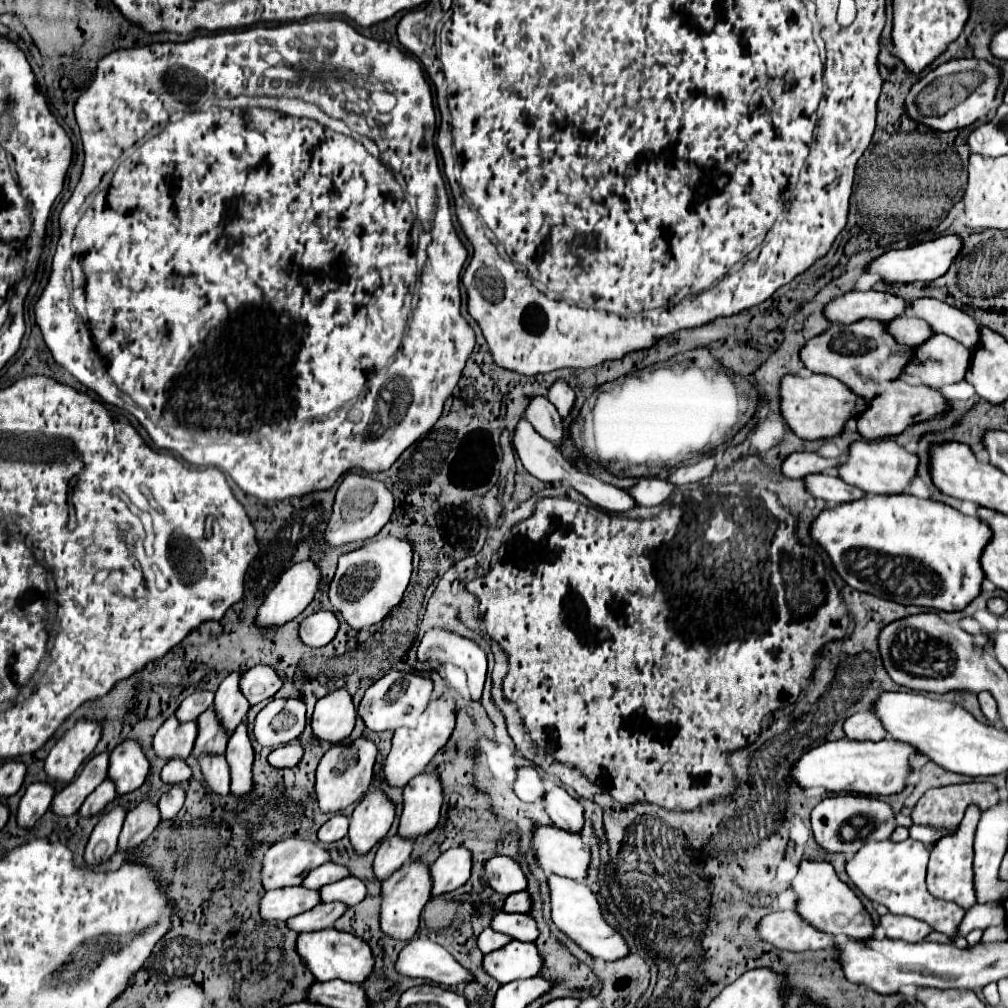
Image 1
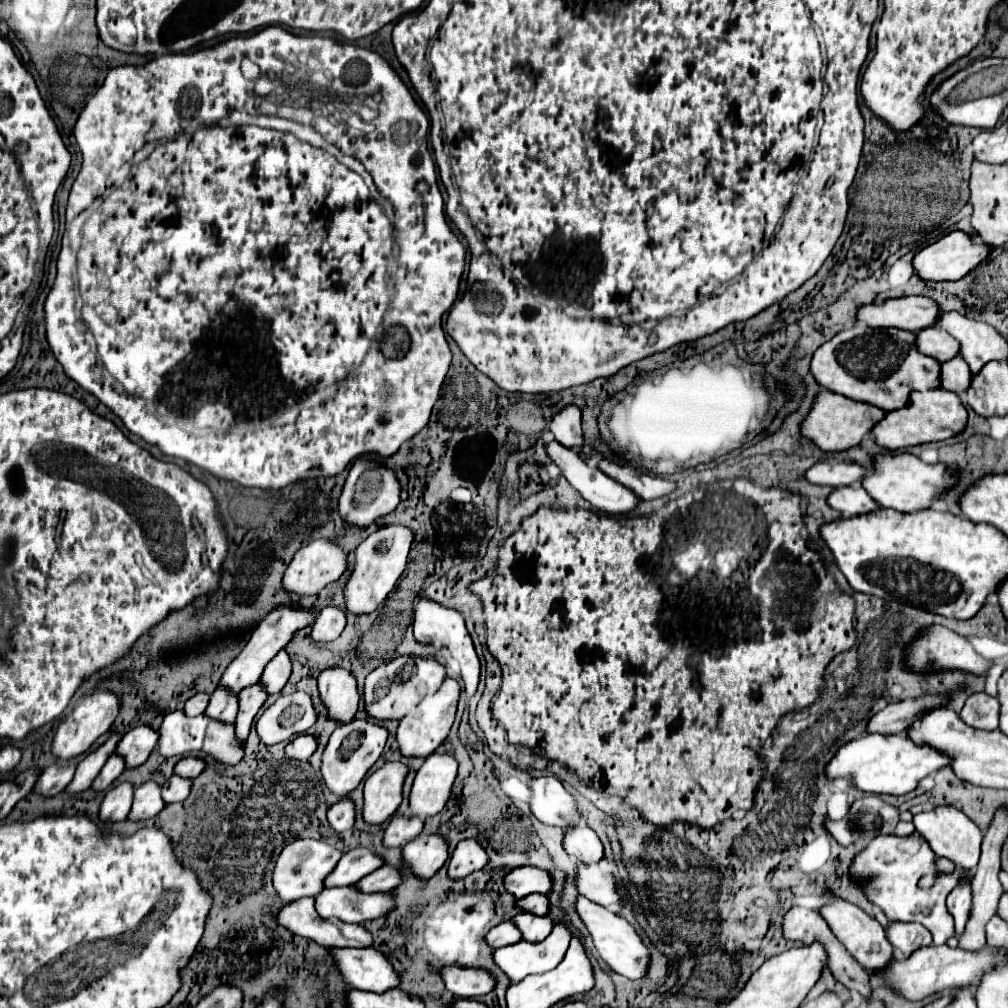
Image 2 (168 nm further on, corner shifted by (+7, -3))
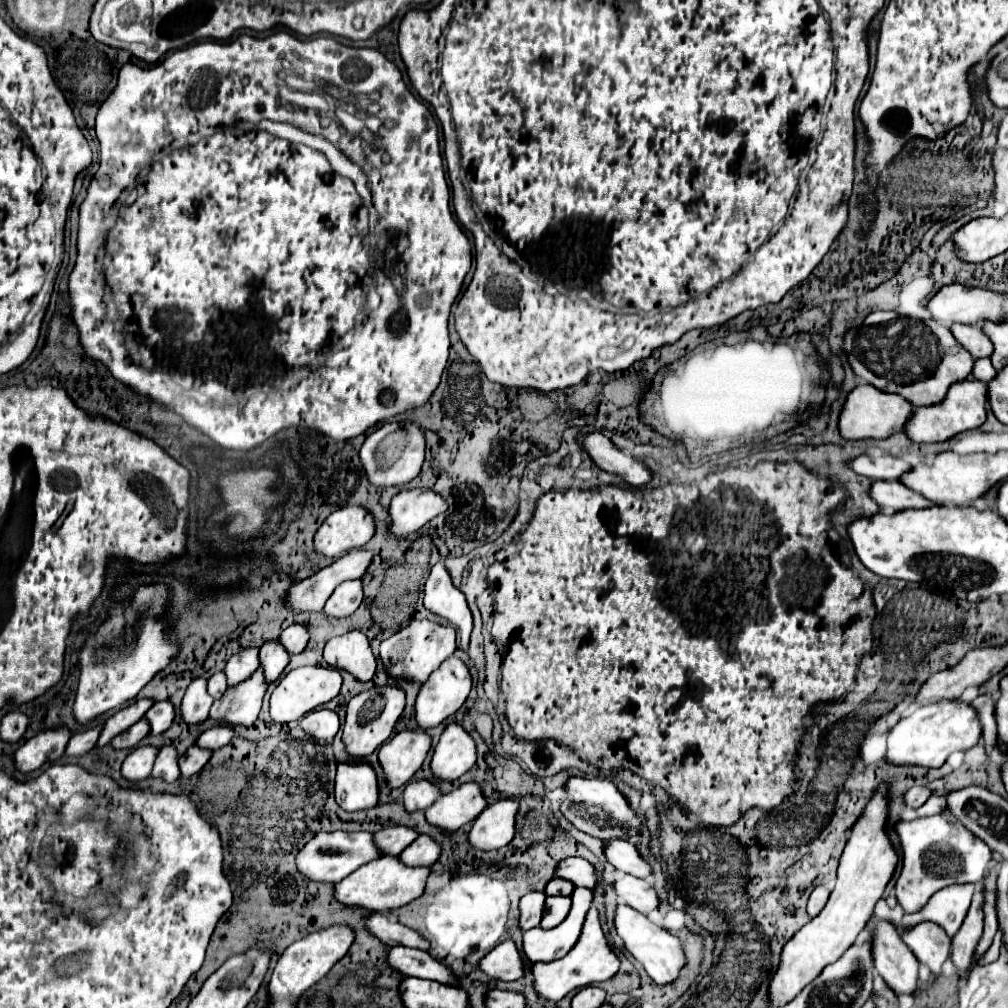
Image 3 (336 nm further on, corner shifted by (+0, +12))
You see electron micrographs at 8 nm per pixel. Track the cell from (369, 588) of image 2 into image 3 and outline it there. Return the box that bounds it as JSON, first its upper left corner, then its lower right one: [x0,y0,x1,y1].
[388,490,444,540]

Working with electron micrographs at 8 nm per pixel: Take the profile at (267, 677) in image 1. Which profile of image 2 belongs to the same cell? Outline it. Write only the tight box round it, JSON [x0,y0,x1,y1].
[259,649,291,695]

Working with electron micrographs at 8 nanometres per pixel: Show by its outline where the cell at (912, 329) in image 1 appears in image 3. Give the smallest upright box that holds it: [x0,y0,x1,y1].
[950,324,992,358]

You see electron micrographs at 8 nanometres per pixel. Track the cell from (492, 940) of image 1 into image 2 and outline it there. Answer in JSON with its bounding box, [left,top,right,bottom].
[487,921,523,949]

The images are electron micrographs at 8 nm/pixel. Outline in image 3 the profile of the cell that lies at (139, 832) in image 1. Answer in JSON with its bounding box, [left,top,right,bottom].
[152,746,180,784]

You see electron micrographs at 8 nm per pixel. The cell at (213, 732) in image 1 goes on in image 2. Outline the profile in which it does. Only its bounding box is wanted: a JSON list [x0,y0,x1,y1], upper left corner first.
[205,685,237,723]

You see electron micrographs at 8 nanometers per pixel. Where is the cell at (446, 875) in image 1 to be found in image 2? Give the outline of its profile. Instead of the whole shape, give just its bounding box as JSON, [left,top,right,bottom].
[449,839,489,879]

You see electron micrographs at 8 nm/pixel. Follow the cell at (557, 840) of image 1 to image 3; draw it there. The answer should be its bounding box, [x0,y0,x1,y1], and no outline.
[614,874,658,914]

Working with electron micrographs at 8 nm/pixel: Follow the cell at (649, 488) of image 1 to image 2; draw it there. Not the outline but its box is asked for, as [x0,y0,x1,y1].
[547,441,641,515]

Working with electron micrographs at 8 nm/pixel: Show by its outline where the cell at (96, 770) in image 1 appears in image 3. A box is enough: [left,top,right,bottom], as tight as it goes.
[96,700,154,748]

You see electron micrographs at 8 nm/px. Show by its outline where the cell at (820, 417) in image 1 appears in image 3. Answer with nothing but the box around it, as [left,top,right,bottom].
[838,384,914,440]

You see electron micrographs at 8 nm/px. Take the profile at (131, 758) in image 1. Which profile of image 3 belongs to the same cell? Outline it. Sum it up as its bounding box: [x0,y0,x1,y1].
[144,702,174,734]

